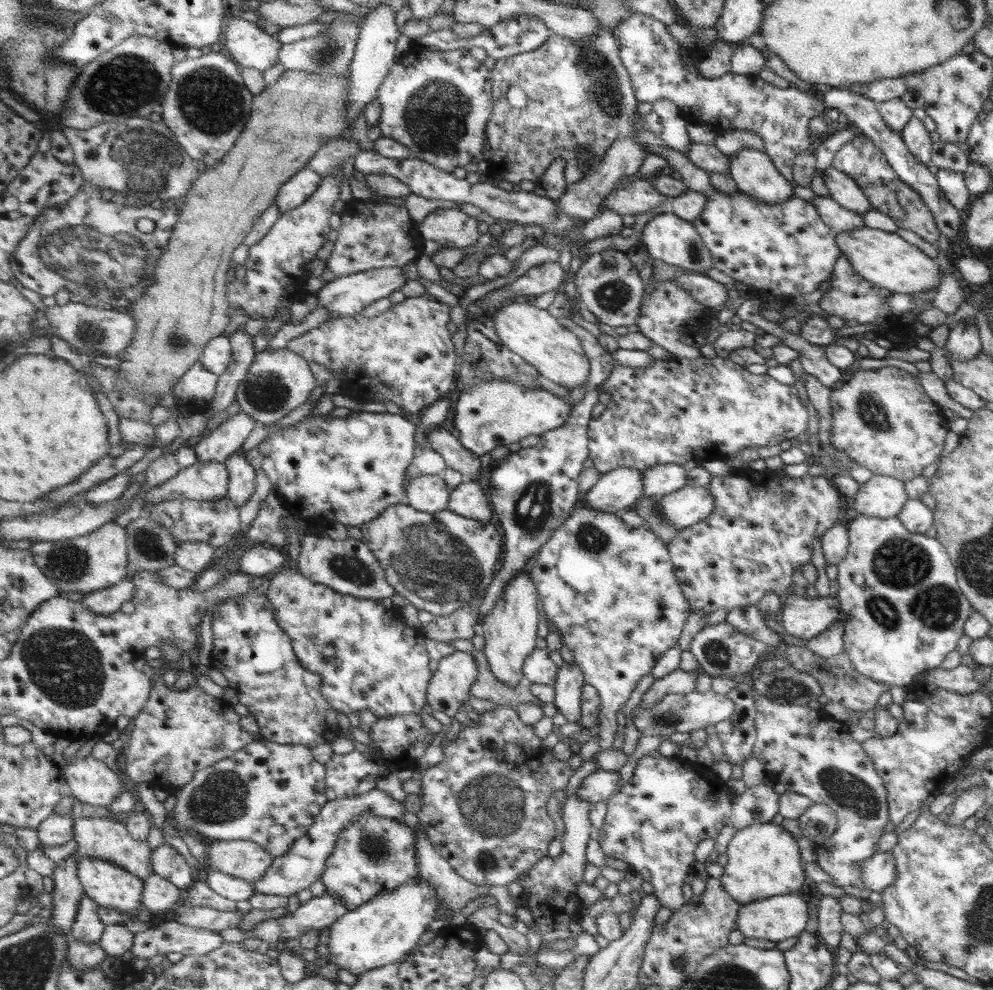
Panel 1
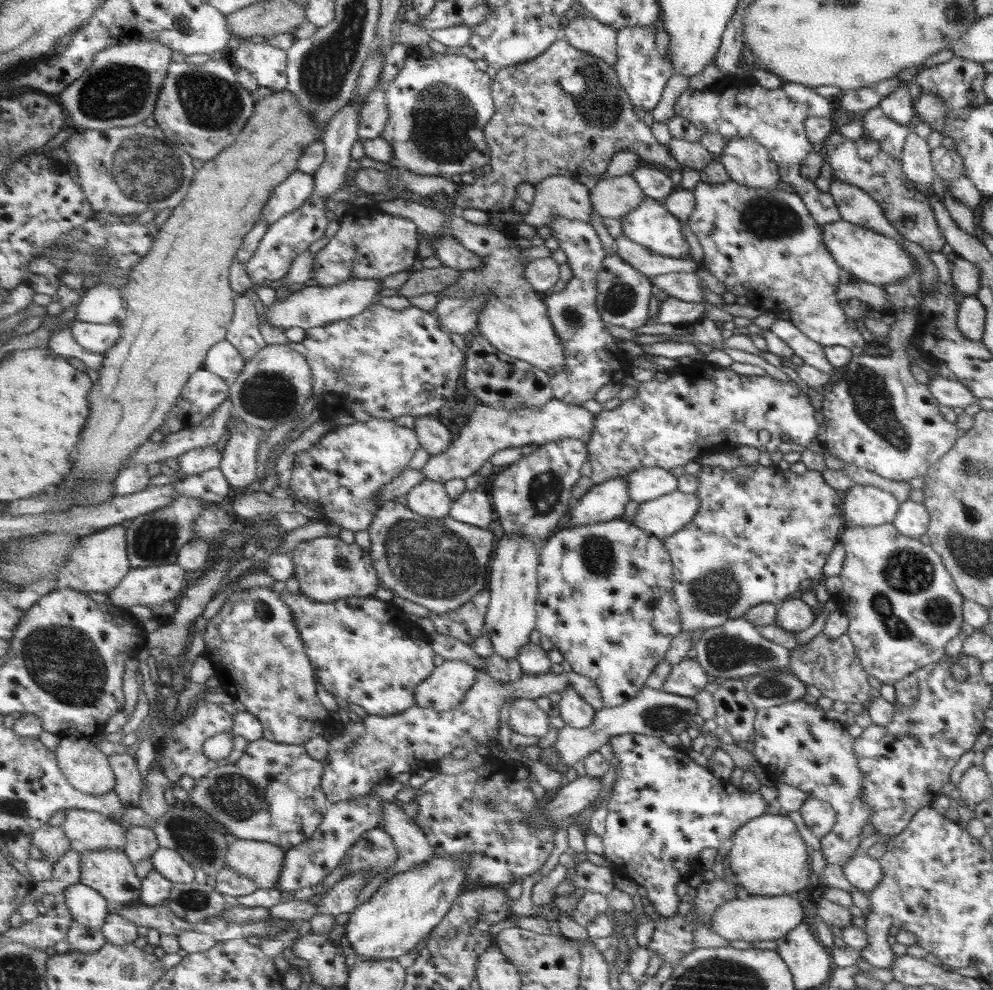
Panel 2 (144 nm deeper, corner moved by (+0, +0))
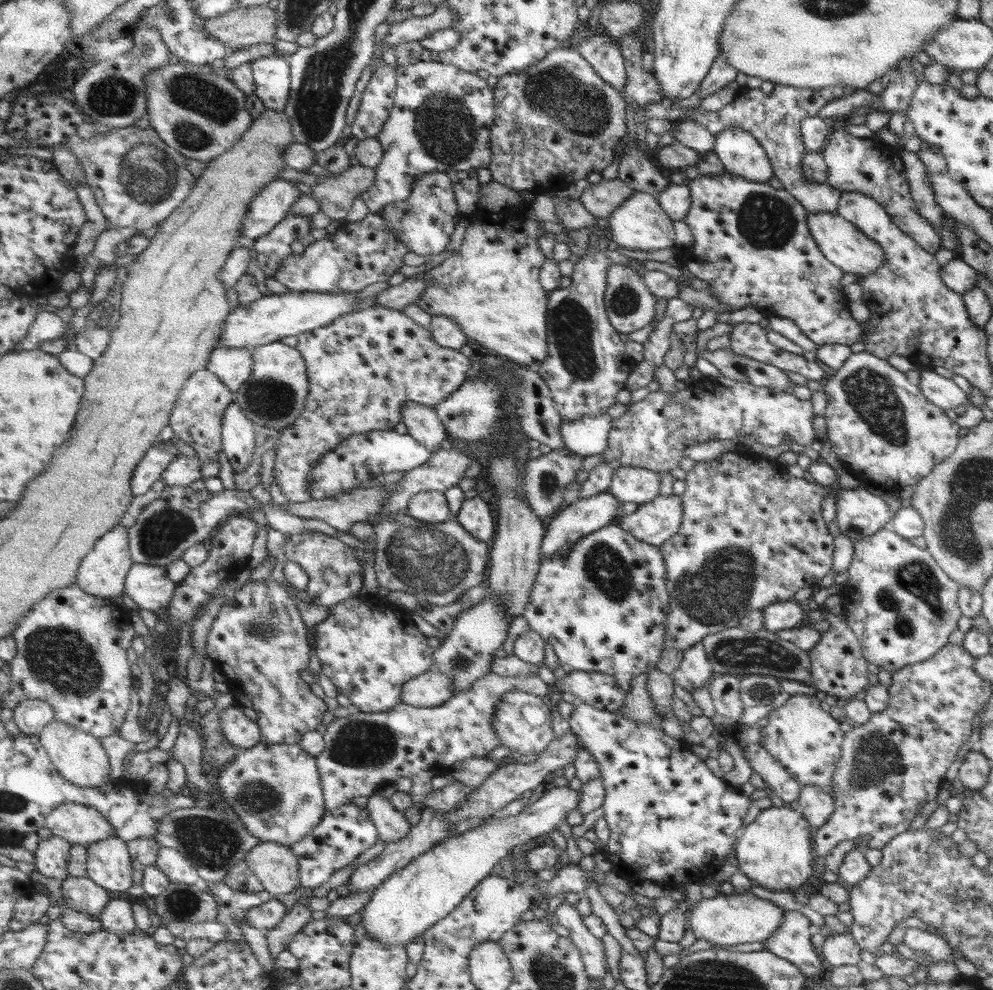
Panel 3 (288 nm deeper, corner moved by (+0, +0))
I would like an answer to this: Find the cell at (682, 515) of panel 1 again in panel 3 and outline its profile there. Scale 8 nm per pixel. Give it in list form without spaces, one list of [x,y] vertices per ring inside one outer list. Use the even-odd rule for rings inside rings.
[[[659,494],[655,500],[639,504],[633,514],[629,516],[621,514],[615,522],[617,526],[623,526],[623,530],[627,530],[635,540],[659,548],[679,532],[681,520],[683,520],[681,496]]]

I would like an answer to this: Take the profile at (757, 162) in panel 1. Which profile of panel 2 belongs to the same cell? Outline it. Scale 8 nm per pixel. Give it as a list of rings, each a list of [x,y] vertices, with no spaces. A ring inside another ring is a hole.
[[[731,138],[717,160],[723,164],[731,182],[739,186],[771,192],[781,182],[777,164],[753,138]]]

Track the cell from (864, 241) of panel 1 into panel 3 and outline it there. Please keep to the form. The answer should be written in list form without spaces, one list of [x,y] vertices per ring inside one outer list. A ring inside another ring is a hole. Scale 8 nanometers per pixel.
[[[809,214],[807,224],[809,224],[807,228],[809,228],[815,244],[819,246],[821,254],[831,264],[835,264],[841,272],[855,274],[855,276],[863,278],[863,276],[875,274],[879,268],[885,266],[887,256],[885,256],[881,244],[877,244],[875,240],[865,236],[859,228],[855,228],[851,222],[843,220],[839,214]]]

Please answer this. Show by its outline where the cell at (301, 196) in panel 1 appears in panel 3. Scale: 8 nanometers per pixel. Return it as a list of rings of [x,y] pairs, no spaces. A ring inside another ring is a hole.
[[[275,180],[275,184],[269,184],[263,196],[253,202],[251,214],[247,216],[243,228],[243,236],[257,240],[271,234],[271,230],[291,214],[293,206],[299,204],[301,196],[303,194],[299,184],[291,180]]]

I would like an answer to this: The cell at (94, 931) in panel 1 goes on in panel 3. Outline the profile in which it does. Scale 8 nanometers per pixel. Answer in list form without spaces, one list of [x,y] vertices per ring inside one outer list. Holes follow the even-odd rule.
[[[91,878],[63,880],[63,896],[65,896],[65,906],[85,912],[95,920],[99,920],[99,916],[105,912],[107,904],[111,904],[113,898],[113,894],[107,888],[99,886]]]

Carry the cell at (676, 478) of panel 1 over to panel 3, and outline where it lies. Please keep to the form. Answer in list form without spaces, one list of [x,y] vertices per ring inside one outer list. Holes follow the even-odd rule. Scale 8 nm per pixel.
[[[619,468],[611,478],[613,480],[607,490],[615,494],[621,504],[633,502],[639,506],[661,494],[661,474],[647,468]]]

